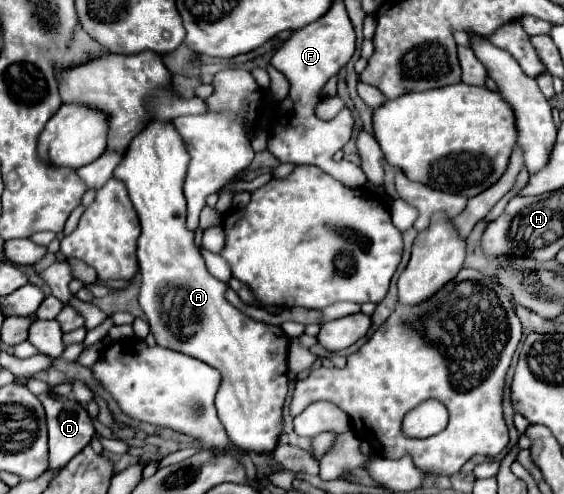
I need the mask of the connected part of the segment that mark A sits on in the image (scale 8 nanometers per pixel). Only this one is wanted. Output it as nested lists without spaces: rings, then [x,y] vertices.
[[[151,120],[129,144],[125,158],[115,168],[115,178],[123,180],[131,202],[141,220],[141,236],[137,246],[139,268],[143,274],[139,304],[149,320],[155,342],[163,348],[187,354],[191,358],[199,358],[205,364],[217,368],[223,376],[221,388],[215,398],[215,408],[221,424],[225,426],[227,436],[245,450],[255,450],[261,454],[269,454],[277,446],[277,438],[281,434],[281,410],[287,398],[287,346],[289,338],[279,326],[271,326],[265,322],[257,322],[237,310],[227,302],[225,290],[227,284],[213,278],[205,266],[205,260],[199,254],[193,238],[195,234],[185,228],[185,196],[183,196],[183,180],[187,174],[189,154],[181,134],[173,128],[173,122]]]

